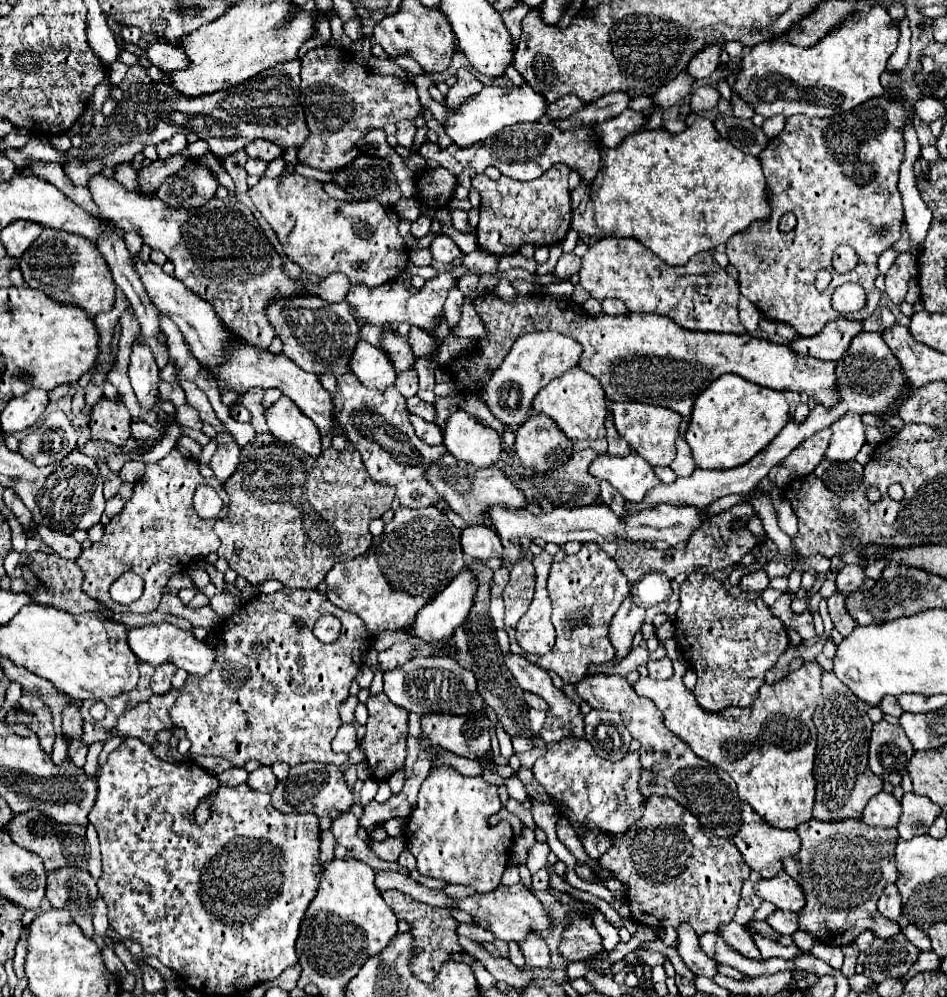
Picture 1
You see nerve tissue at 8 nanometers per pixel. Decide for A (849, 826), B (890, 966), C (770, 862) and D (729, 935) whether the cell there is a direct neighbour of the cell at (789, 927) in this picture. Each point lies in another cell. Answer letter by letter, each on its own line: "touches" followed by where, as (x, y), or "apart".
A: touches (797, 921)
B: apart
C: apart
D: apart

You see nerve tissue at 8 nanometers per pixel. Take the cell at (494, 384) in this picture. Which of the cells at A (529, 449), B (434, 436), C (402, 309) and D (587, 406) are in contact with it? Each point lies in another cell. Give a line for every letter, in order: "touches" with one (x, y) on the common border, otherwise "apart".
A: touches (523, 422)
B: apart
C: apart
D: touches (548, 384)

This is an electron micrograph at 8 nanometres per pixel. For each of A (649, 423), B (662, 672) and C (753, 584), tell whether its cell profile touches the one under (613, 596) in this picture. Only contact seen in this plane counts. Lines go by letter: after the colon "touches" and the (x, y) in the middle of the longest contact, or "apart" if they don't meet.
A: apart
B: apart
C: apart

